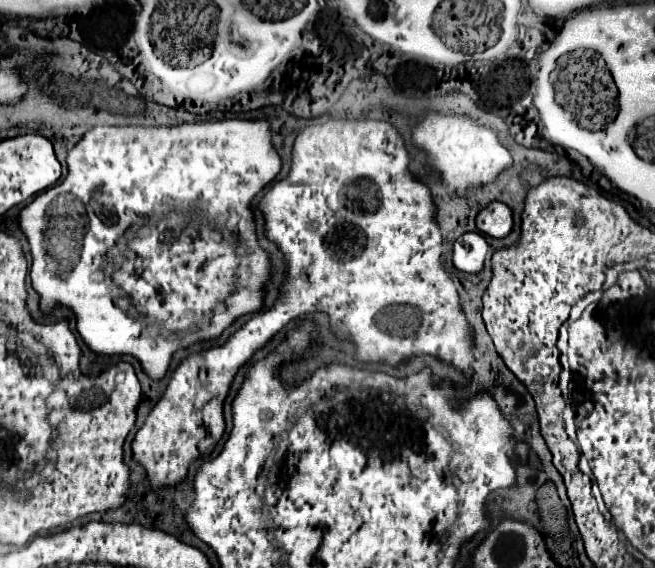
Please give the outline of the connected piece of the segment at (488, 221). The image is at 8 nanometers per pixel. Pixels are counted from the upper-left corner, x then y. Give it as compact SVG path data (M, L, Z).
M493 200L491 204L487 204L487 208L483 208L477 218L475 224L479 228L479 232L491 236L491 238L503 238L511 232L513 228L513 214L511 208L503 202Z

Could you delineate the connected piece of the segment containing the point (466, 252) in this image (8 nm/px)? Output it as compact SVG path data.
M465 232L453 244L453 266L461 272L481 272L487 250L489 246L479 232Z

